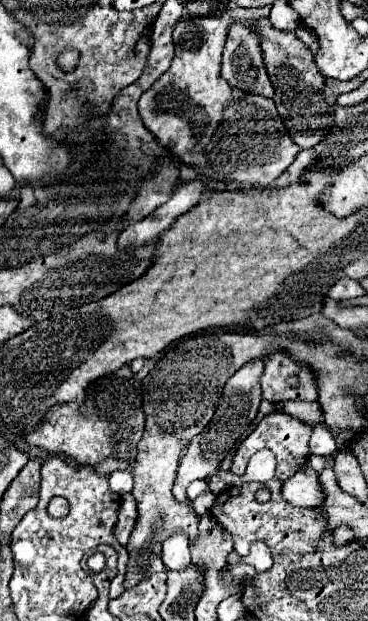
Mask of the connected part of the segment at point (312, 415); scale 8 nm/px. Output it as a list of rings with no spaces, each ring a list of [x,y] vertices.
[[[287,400],[281,404],[281,410],[293,418],[299,418],[307,422],[309,426],[315,426],[323,422],[323,410],[319,402],[301,402],[301,400]]]

